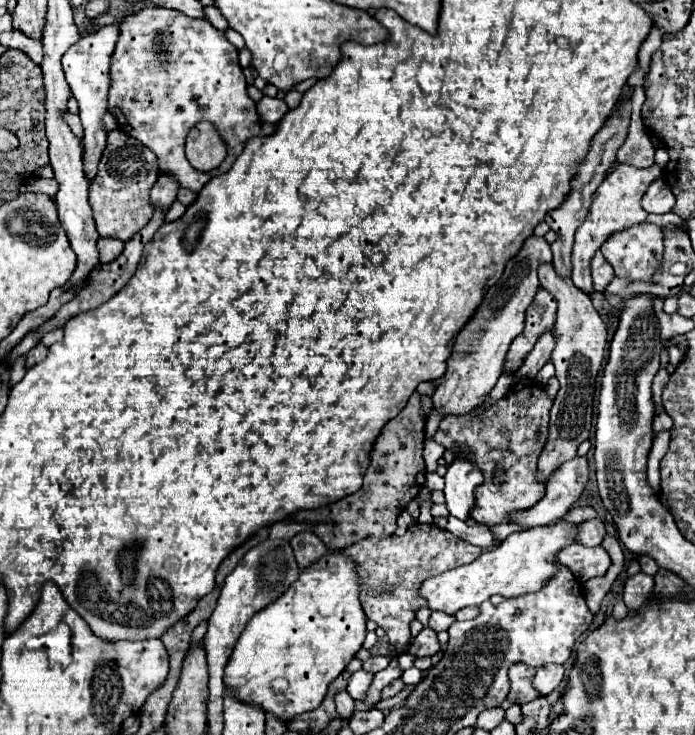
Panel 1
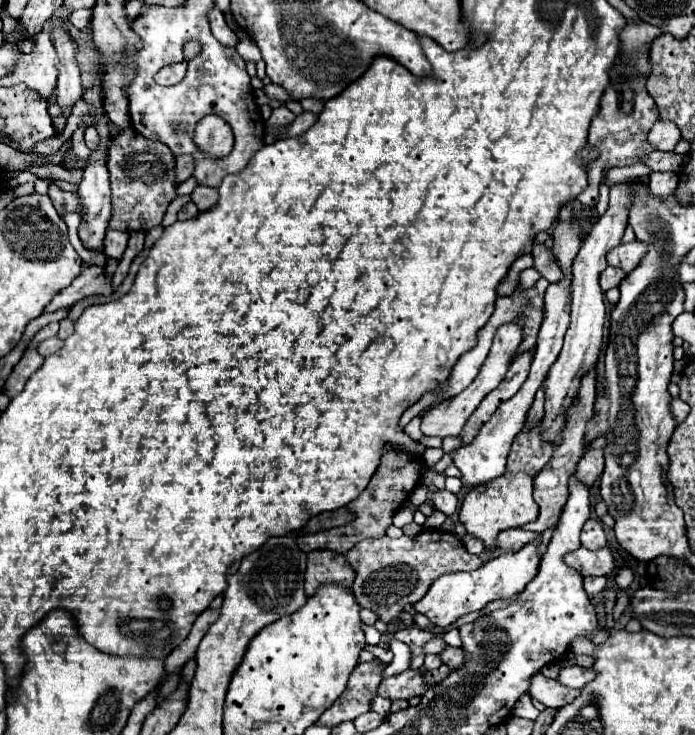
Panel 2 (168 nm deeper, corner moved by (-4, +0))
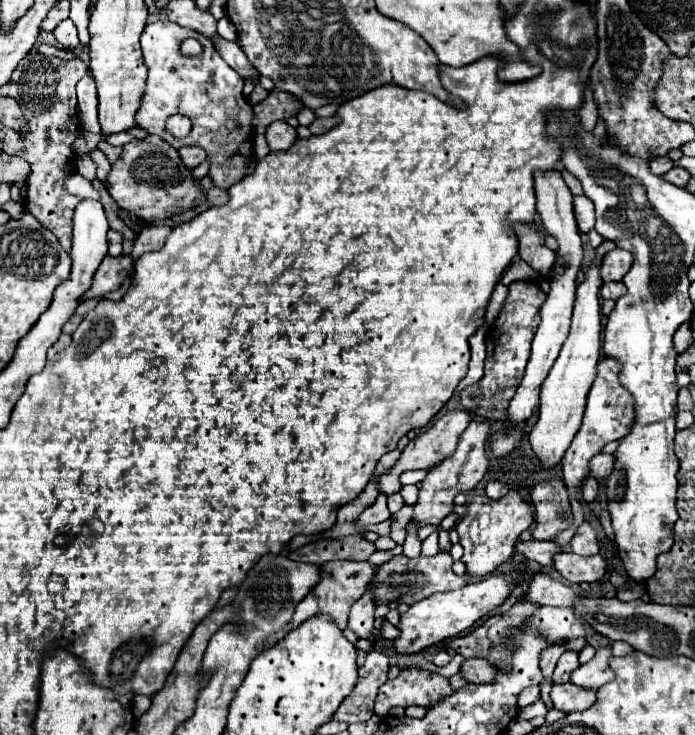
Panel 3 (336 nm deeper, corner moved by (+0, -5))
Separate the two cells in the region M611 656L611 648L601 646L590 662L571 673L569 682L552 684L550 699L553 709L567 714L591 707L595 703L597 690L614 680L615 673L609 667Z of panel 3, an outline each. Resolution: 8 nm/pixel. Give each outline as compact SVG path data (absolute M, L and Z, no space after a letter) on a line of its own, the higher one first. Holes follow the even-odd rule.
M601 646L593 659L585 665L580 665L573 673L569 682L584 689L598 690L600 687L614 680L615 673L609 667L609 657L612 656L611 648Z
M571 682L552 684L550 699L553 709L567 713L584 711L595 703L595 689L584 689Z

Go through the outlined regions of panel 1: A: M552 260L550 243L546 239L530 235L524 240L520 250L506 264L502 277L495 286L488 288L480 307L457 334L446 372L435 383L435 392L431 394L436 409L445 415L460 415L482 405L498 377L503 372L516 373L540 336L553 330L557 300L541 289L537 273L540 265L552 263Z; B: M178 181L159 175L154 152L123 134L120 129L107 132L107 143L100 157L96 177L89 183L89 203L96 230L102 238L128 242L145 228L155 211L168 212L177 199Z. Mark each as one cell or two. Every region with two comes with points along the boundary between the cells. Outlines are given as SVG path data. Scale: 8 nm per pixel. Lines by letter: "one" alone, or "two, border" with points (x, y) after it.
A: two, border (541, 290), (535, 294), (525, 310), (523, 330), (511, 342), (506, 351), (503, 371)
B: two, border (159, 175), (148, 194), (149, 203), (154, 211)

